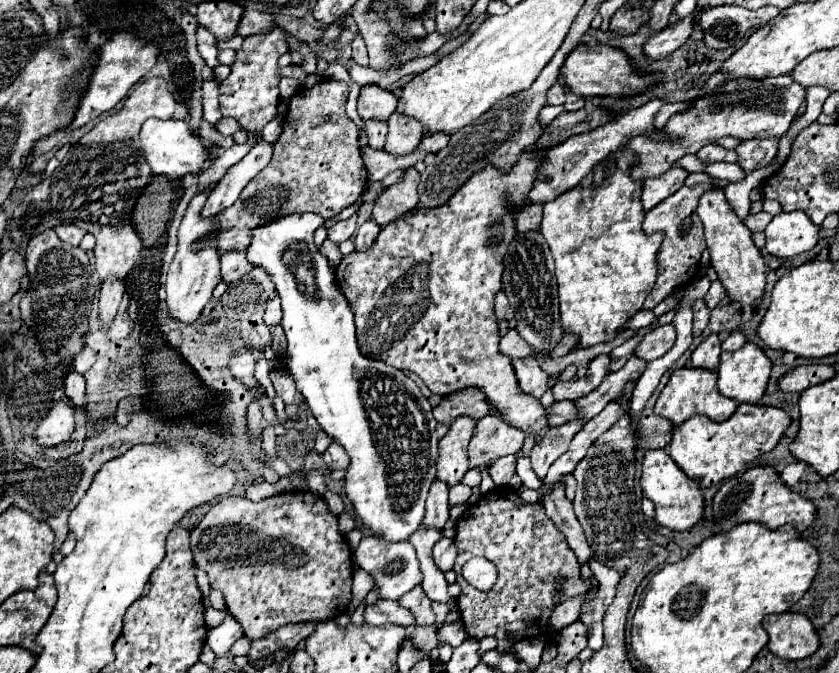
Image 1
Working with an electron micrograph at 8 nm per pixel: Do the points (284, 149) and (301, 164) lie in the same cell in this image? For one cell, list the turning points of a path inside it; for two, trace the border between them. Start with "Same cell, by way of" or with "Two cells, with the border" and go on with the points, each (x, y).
Same cell, by way of (298, 151)

